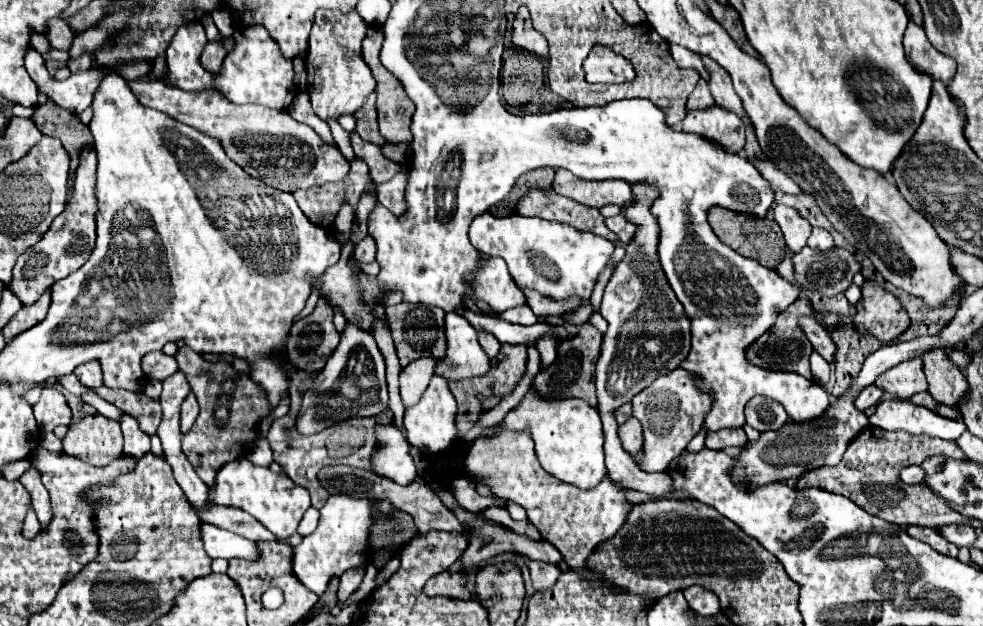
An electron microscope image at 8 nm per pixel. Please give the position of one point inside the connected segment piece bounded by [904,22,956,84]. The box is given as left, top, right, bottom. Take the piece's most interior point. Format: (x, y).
(920, 53)

